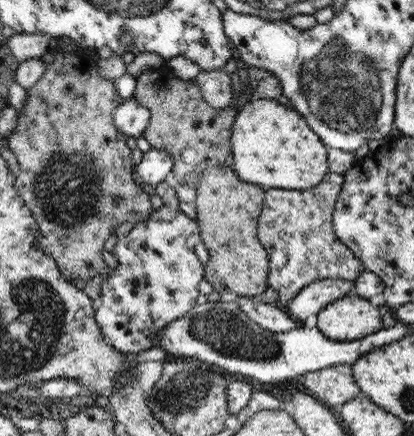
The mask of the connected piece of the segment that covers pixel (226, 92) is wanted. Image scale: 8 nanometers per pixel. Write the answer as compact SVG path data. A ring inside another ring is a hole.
M224 68L209 70L209 72L201 71L194 79L199 84L208 105L217 109L229 108L233 101L234 86L231 85L231 76Z

